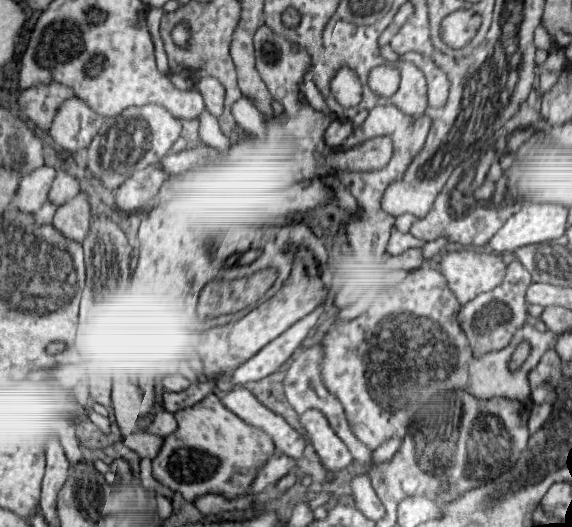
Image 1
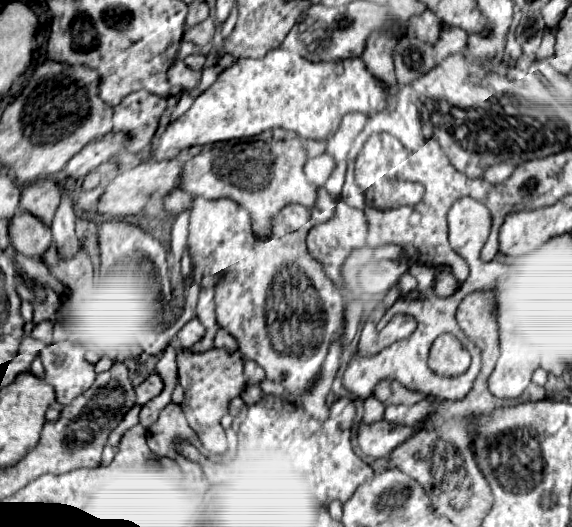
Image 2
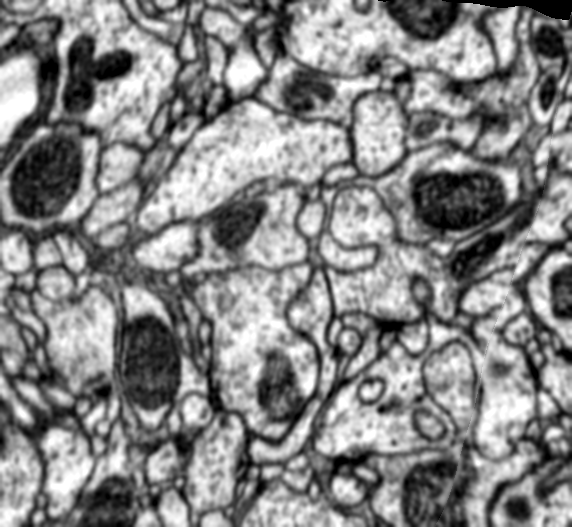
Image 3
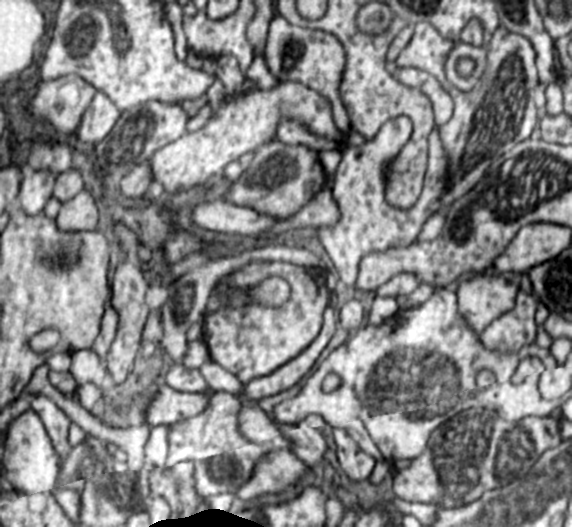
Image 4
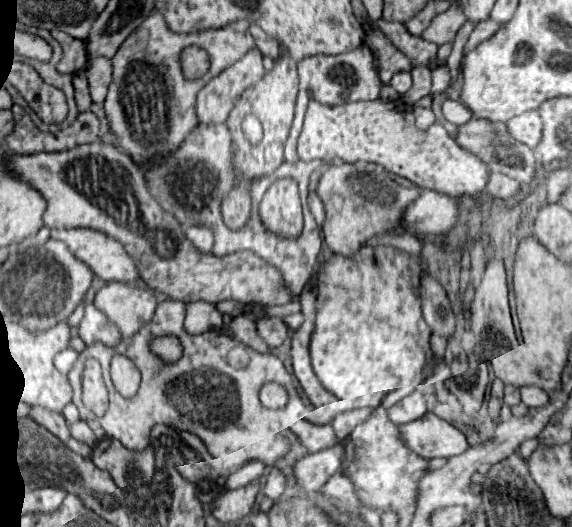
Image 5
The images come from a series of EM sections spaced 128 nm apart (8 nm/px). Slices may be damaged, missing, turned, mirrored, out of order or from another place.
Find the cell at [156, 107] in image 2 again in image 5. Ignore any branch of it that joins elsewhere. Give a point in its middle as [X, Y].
[525, 127]

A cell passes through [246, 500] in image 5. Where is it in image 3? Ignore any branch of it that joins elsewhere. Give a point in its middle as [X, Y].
[347, 491]

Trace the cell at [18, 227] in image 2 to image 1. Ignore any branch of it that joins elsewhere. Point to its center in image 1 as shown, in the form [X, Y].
[75, 220]

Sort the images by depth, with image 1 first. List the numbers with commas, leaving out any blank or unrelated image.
1, 4, 5, 3, 2

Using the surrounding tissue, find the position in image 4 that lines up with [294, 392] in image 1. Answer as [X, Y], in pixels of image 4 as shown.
[305, 403]

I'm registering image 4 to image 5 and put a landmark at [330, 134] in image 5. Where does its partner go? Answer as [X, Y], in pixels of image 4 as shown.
[303, 122]

